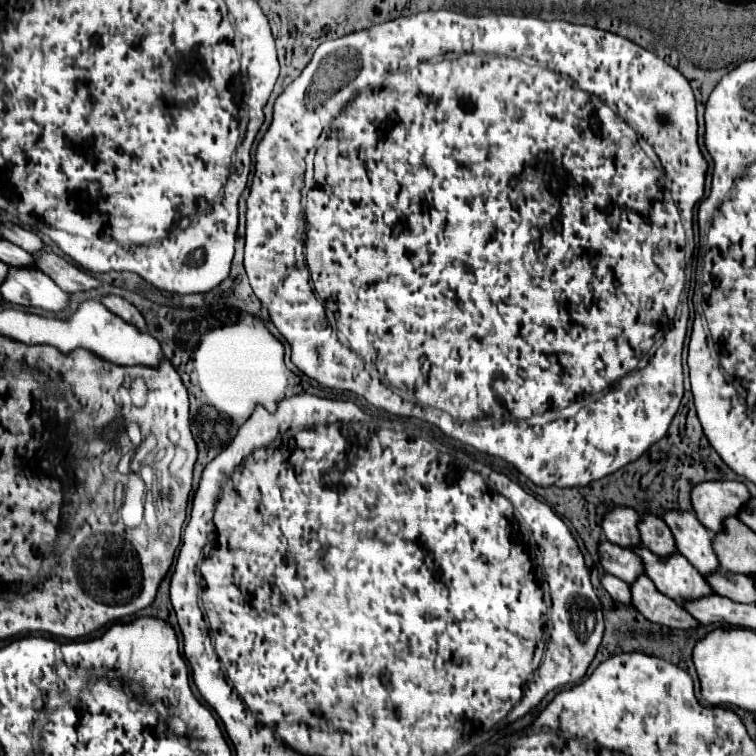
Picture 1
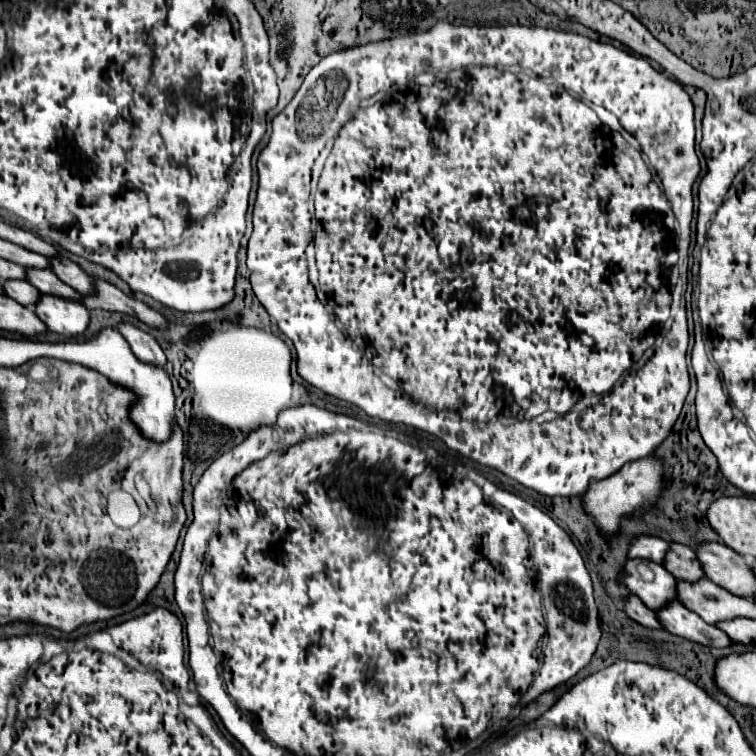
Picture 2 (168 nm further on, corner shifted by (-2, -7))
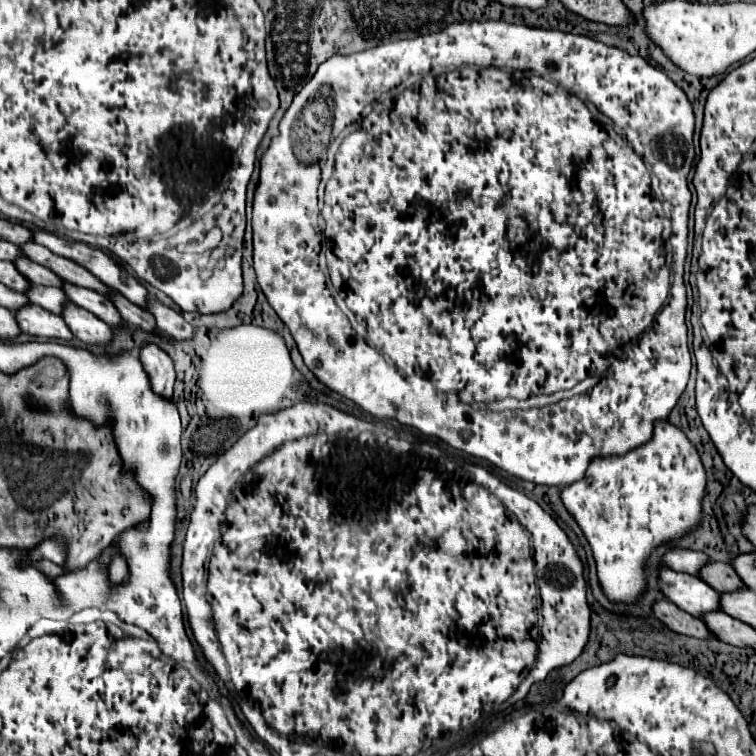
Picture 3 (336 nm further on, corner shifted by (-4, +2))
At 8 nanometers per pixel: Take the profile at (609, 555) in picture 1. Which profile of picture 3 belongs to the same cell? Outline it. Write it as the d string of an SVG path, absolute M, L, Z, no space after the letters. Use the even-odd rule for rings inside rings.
M670 567L658 569L658 587L662 595L678 605L682 611L700 617L708 611L718 611L718 593L698 577L672 571Z

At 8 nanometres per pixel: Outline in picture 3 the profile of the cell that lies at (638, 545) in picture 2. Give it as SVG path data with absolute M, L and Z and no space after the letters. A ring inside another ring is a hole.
M670 547L670 549L666 549L662 561L664 561L666 567L670 567L674 571L698 575L698 569L708 561L708 557L704 553L698 553L698 551L692 551L692 549Z

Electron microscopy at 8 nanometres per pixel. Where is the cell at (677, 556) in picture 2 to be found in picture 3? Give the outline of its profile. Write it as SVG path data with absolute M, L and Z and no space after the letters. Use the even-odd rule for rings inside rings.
M708 561L702 567L702 573L698 573L698 577L702 581L706 581L714 591L724 593L724 591L734 591L738 587L742 587L740 577L734 573L732 565L726 563L718 563L718 561Z

